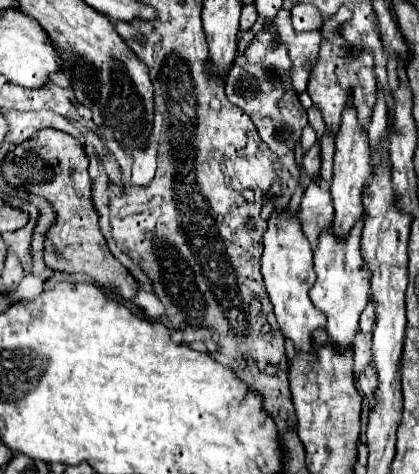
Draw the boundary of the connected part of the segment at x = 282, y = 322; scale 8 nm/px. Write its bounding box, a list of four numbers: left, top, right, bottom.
[261,210,325,352]

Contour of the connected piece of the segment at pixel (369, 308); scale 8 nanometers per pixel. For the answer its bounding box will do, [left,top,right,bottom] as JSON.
[359,300,375,332]

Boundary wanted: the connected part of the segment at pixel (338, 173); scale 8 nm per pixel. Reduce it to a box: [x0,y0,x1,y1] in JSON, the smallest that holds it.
[331,96,371,238]

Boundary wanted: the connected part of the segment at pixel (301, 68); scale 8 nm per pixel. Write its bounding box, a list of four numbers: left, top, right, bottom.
[267,16,321,94]

